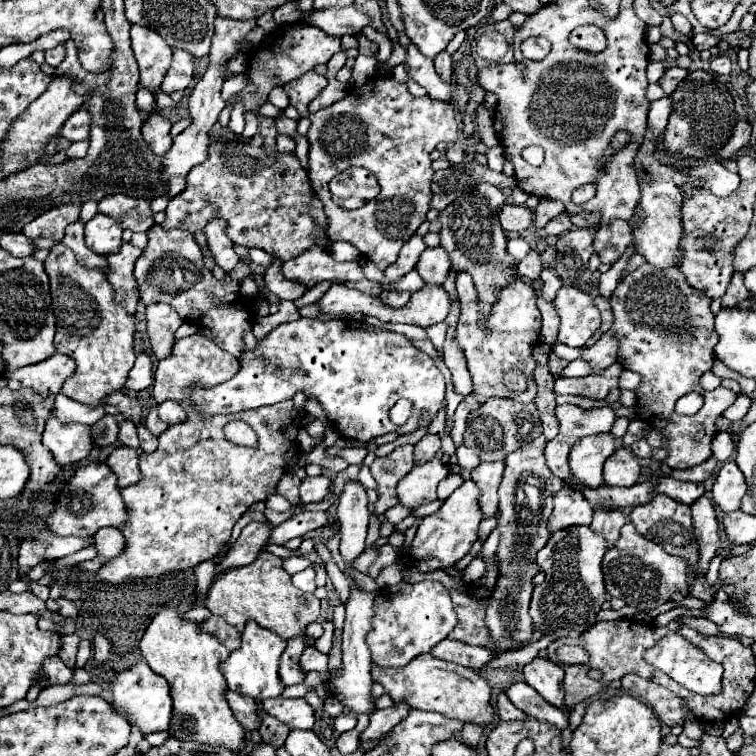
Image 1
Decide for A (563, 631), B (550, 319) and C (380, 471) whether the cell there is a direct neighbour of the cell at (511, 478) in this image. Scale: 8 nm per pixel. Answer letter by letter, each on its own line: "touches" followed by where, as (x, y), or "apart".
A: touches (539, 550)
B: apart
C: apart

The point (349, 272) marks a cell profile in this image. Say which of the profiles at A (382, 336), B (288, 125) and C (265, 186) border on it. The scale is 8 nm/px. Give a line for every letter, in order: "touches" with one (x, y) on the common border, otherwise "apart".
A: apart
B: apart
C: touches (302, 253)

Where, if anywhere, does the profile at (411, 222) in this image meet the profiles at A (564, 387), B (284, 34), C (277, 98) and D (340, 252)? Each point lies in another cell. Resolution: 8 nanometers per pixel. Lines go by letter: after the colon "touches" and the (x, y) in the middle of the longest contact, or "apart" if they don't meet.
A: apart
B: touches (298, 77)
C: touches (286, 94)
D: touches (350, 243)

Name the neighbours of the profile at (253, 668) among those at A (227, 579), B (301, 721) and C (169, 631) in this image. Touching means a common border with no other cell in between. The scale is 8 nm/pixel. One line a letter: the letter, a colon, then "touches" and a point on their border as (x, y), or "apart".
A: touches (263, 627)
B: touches (271, 697)
C: touches (222, 673)

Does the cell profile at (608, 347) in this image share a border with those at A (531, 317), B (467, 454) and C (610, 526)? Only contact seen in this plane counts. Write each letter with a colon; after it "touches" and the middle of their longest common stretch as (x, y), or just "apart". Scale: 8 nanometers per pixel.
A: apart
B: apart
C: apart

